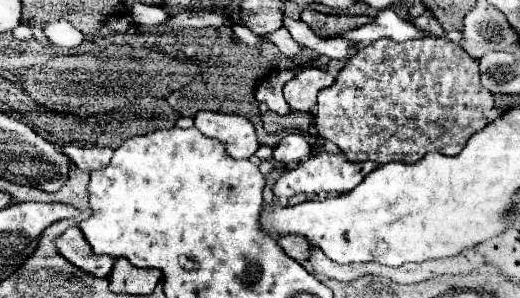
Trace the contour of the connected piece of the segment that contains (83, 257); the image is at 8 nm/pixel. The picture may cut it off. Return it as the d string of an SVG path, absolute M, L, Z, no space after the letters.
M68 228L60 238L56 238L56 246L58 246L58 252L62 252L68 262L72 262L74 266L78 266L80 270L92 276L106 278L114 266L114 258L96 256L90 250L90 244L86 242L80 228Z

